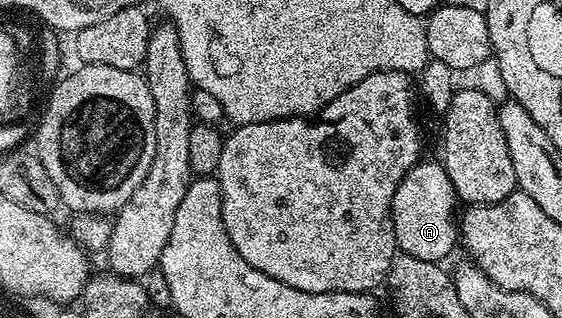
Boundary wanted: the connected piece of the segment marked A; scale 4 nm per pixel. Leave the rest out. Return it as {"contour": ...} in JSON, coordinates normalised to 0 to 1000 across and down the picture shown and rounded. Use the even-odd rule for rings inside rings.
{"contour":[[[747,503],[714,563],[696,642],[696,698],[703,717],[703,764],[710,796],[724,796],[740,814],[786,824],[808,789],[820,745],[813,704],[813,623],[810,591],[779,503]]]}

